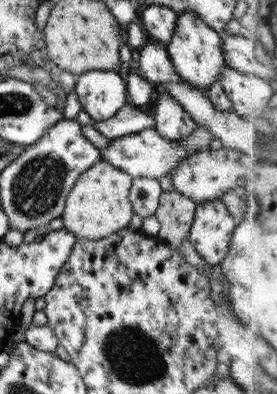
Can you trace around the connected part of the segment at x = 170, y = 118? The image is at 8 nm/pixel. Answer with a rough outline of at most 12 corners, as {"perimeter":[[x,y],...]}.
{"perimeter":[[167,92],[149,107],[153,128],[173,142],[198,125]]}

